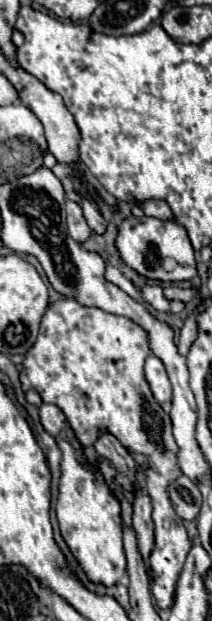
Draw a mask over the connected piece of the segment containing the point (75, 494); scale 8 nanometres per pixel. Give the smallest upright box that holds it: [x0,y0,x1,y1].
[39,403,125,585]

